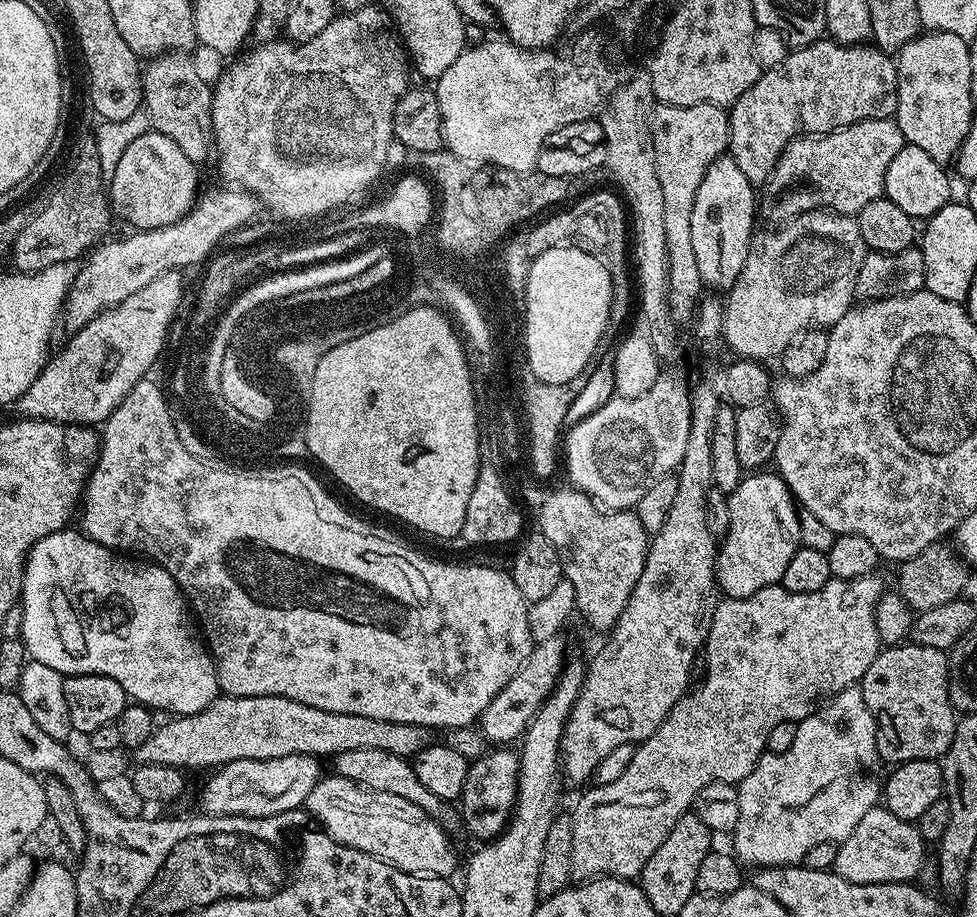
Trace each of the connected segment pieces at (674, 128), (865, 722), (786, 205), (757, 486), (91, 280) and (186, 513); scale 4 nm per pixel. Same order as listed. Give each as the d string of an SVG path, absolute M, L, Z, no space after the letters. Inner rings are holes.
M660 104L653 108L650 123L654 142L654 162L658 166L658 182L662 185L663 220L668 255L668 305L672 311L673 321L691 321L702 299L702 285L698 274L698 261L694 258L694 241L690 238L690 218L694 215L698 186L702 186L706 170L710 170L714 161L729 151L728 112L718 104L698 106Z
M853 686L836 693L827 703L817 707L815 712L797 723L794 742L790 742L790 750L760 759L754 766L754 770L750 770L748 777L740 781L737 794L738 822L736 828L730 833L730 839L732 839L733 844L731 847L734 849L735 855L745 865L752 864L751 866L756 868L782 868L799 865L805 859L805 856L810 854L810 850L813 850L820 843L844 840L852 833L854 826L858 826L858 822L862 822L862 817L870 809L877 807L878 801L881 799L882 772L880 776L880 767L882 767L882 761L876 749L876 719L874 714L870 714L870 710L866 706L866 698L862 698L862 690L859 686Z
M892 118L854 122L837 132L818 136L797 136L784 147L775 170L762 185L758 196L759 219L787 222L804 212L817 210L855 217L862 206L884 195L886 170L890 170L894 154L904 145L902 130L898 130Z
M760 470L745 475L739 486L727 493L730 530L719 541L716 553L716 583L725 597L746 598L763 588L779 585L790 558L801 547L802 516L797 501L782 477L769 472Z
M200 196L192 211L176 224L165 228L136 230L131 233L133 236L101 243L79 265L76 281L72 283L72 289L64 300L63 327L65 324L72 334L79 332L80 328L89 324L100 312L121 304L123 300L130 298L130 294L136 294L138 290L142 290L142 286L164 272L184 270L188 264L187 256L192 260L207 261L220 244L216 239L216 236L220 236L220 228L224 228L224 216L220 216L220 208L216 208L216 204L208 204L208 200Z
M141 385L128 397L128 401L124 400L108 415L102 425L100 457L96 459L94 470L84 487L84 499L78 509L78 528L94 542L117 553L143 554L174 578L202 629L212 661L216 663L219 691L225 696L281 696L306 706L318 706L318 710L330 710L334 714L362 714L362 718L420 724L429 730L475 725L486 706L494 702L498 690L502 690L502 686L518 674L518 666L522 666L532 653L529 601L524 600L522 590L514 586L511 571L487 568L484 564L443 564L396 540L351 528L340 517L339 510L332 508L336 504L335 498L312 476L308 468L302 472L252 472L252 476L248 476L248 472L218 472L215 468L196 463L177 444L160 392L151 385Z

